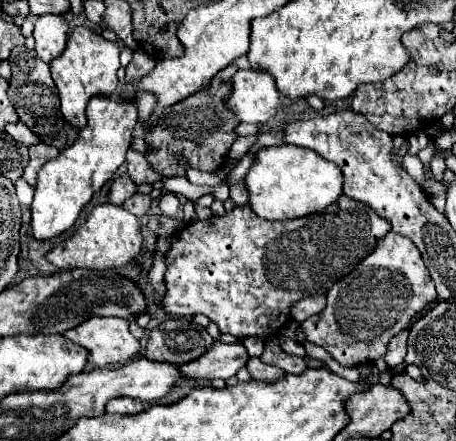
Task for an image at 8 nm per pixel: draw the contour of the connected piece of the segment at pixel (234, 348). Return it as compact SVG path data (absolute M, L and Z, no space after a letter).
M220 343L212 345L206 355L198 357L192 363L178 365L184 375L184 379L200 379L200 381L212 381L212 379L224 379L228 381L230 377L236 375L240 367L246 365L246 349L242 343Z

